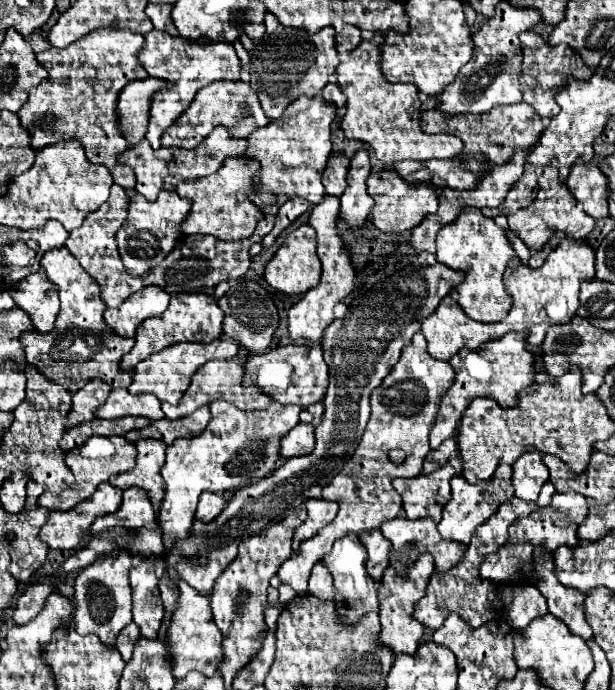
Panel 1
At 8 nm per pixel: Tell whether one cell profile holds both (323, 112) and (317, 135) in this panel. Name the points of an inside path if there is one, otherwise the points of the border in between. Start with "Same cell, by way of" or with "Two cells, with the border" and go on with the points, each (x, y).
Same cell, by way of (325, 121)

